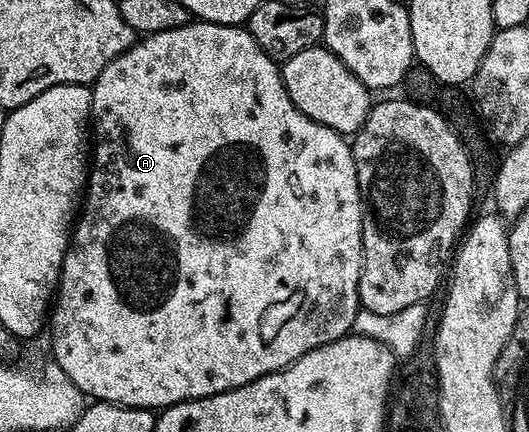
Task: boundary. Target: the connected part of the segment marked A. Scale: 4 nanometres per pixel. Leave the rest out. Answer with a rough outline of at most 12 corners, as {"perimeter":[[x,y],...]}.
{"perimeter":[[238,24],[136,39],[49,316],[162,410],[361,310],[351,144]]}

